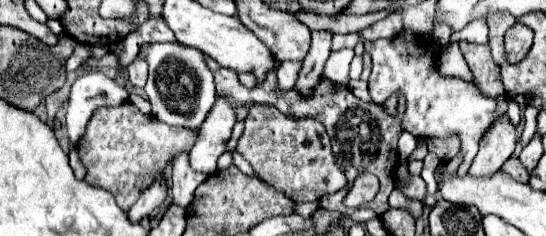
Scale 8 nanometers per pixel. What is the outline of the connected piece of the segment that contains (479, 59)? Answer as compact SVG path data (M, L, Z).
M460 40L458 46L472 70L472 84L480 88L480 94L488 98L504 96L504 86L500 84L500 66L492 60L488 44L472 44Z

